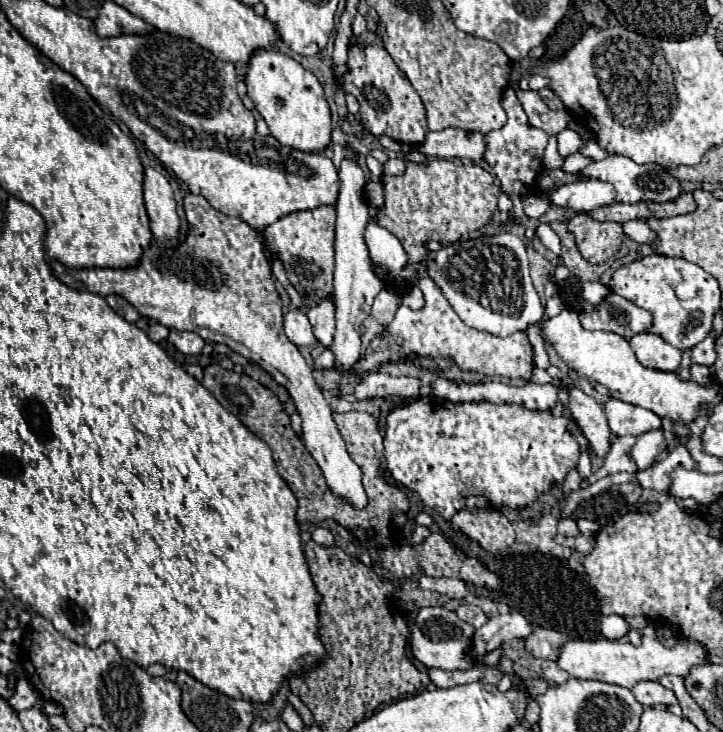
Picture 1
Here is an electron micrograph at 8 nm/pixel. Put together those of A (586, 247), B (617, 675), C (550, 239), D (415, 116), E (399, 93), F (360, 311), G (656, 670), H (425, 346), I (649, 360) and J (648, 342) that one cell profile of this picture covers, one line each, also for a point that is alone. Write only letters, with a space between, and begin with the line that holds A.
A
B G
C
D E
F
H
I J

